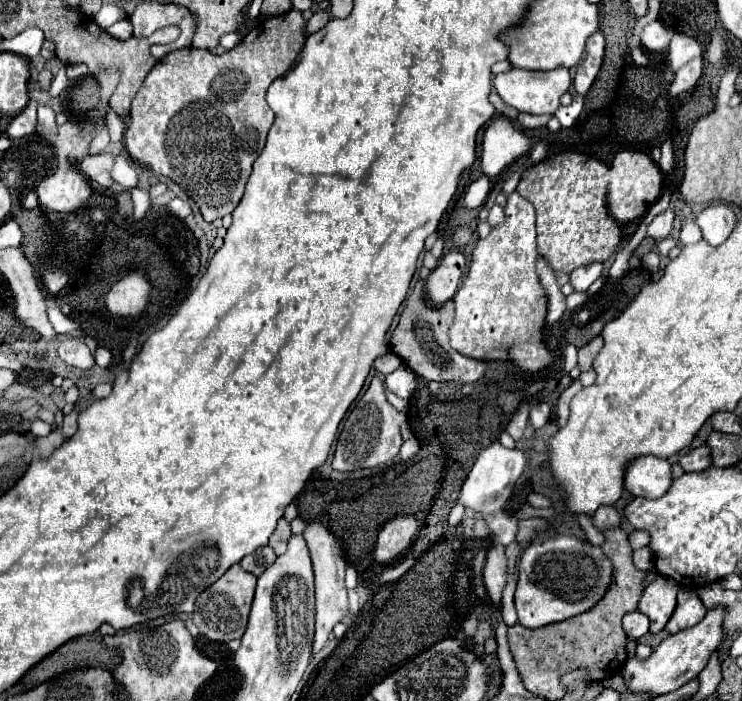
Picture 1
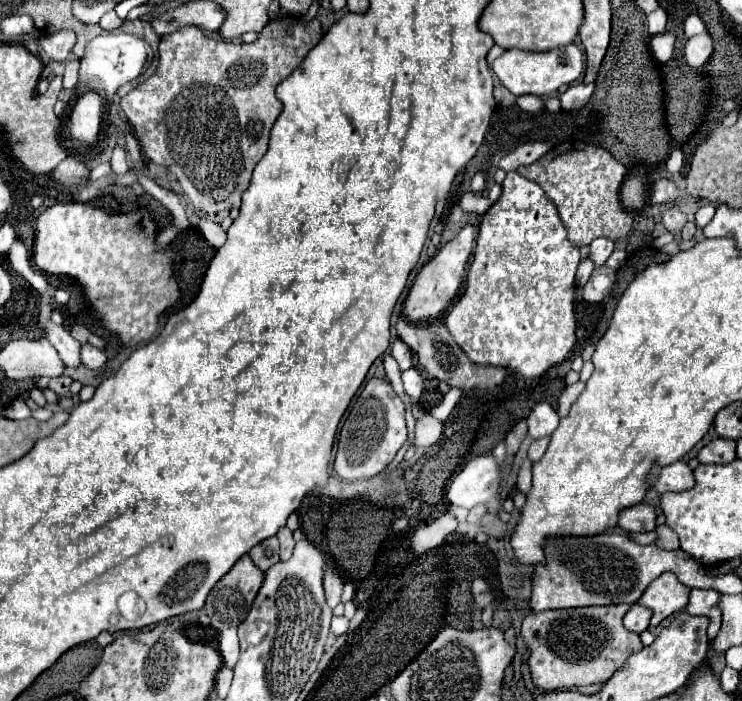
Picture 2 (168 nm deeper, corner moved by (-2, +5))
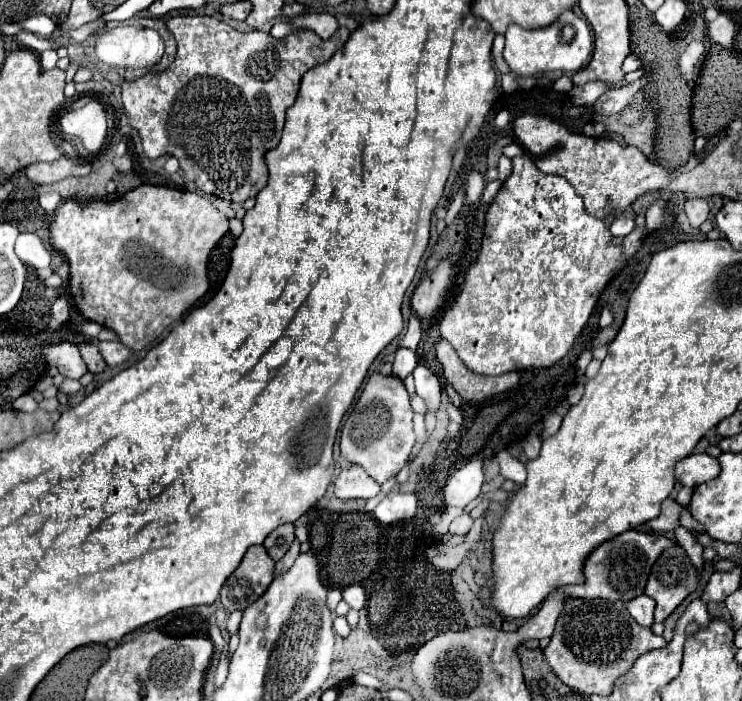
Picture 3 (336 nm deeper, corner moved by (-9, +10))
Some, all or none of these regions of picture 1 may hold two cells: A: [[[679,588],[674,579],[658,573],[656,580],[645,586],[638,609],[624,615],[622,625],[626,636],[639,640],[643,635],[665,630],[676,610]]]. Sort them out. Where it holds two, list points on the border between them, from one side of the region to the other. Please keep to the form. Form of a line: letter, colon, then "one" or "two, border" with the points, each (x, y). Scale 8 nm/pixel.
A: two, border (637, 610), (648, 618), (649, 633)

